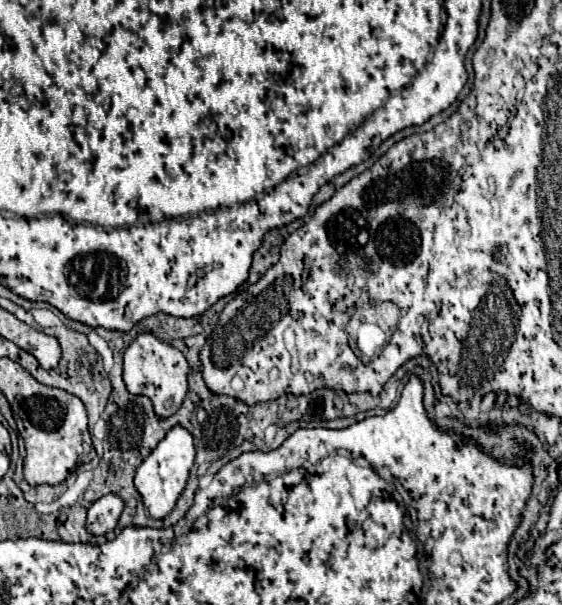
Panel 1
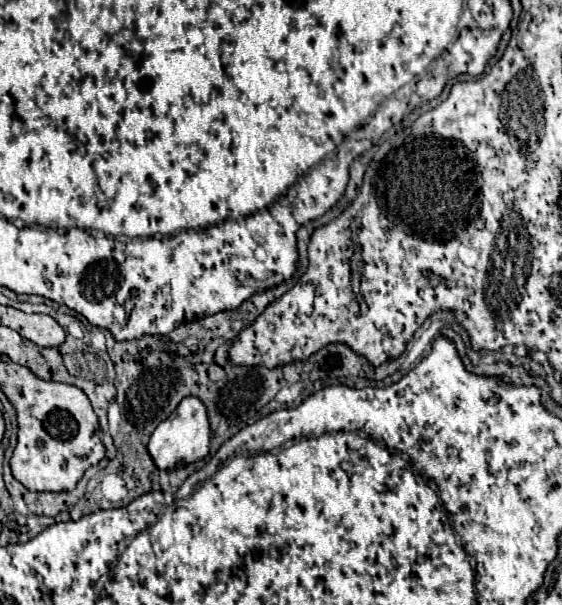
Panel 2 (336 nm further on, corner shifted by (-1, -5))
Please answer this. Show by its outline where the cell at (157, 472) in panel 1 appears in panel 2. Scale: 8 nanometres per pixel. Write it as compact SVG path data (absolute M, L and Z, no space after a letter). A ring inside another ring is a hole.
M187 396L181 400L177 410L155 428L147 450L155 460L157 468L167 470L167 468L175 468L177 464L191 464L199 458L205 458L209 454L209 442L211 442L211 428L209 428L205 404L195 396Z

